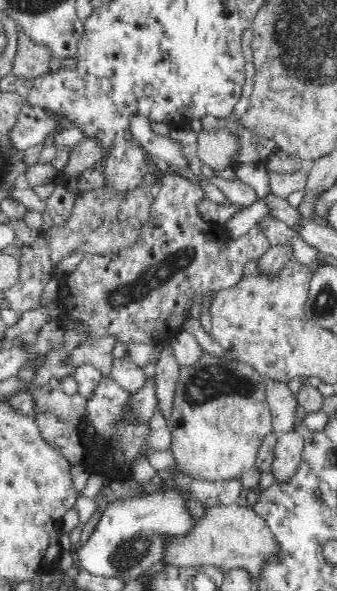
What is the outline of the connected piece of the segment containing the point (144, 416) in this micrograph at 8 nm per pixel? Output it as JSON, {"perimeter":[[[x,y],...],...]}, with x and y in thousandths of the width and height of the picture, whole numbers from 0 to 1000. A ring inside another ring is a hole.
{"perimeter":[[[439,640],[424,658],[389,668],[380,684],[362,695],[356,716],[389,719],[389,716],[439,716],[463,690],[460,653],[451,640]]]}

